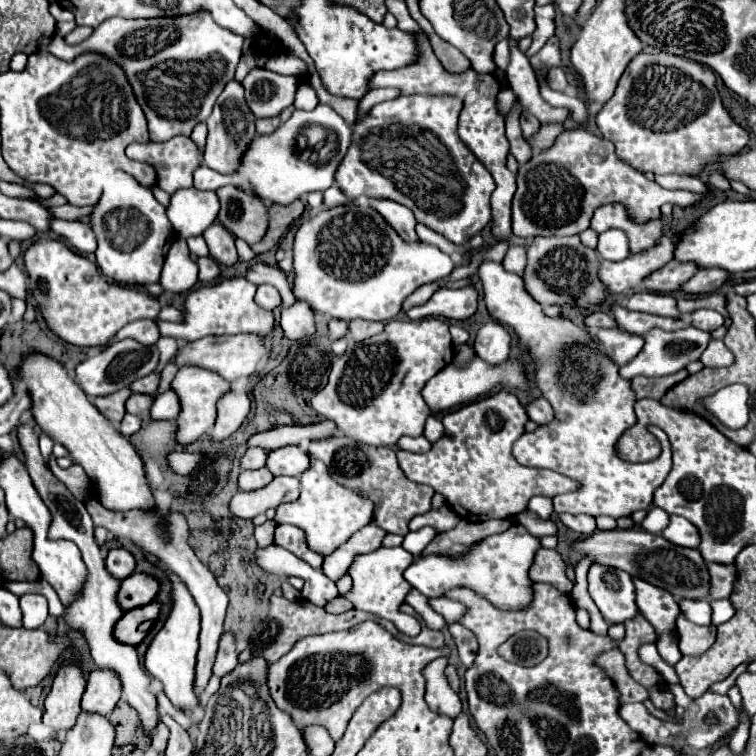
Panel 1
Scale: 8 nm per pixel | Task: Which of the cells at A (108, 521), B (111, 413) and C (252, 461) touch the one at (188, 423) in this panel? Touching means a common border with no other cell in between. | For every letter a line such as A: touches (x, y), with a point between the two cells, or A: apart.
A: apart
B: apart
C: apart

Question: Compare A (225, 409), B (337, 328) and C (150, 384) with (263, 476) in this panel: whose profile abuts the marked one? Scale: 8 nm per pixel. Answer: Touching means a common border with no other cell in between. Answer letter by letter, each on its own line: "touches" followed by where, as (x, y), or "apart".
A: apart
B: apart
C: apart

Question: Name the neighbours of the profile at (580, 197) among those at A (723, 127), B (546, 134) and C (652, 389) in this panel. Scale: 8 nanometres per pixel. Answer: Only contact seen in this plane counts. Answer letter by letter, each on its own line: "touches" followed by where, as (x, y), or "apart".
A: touches (621, 159)
B: touches (551, 145)
C: apart

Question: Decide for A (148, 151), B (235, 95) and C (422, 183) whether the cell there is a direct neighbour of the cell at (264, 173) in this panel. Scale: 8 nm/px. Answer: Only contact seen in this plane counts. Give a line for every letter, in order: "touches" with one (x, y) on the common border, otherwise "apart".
A: touches (193, 173)
B: touches (238, 168)
C: touches (344, 156)

